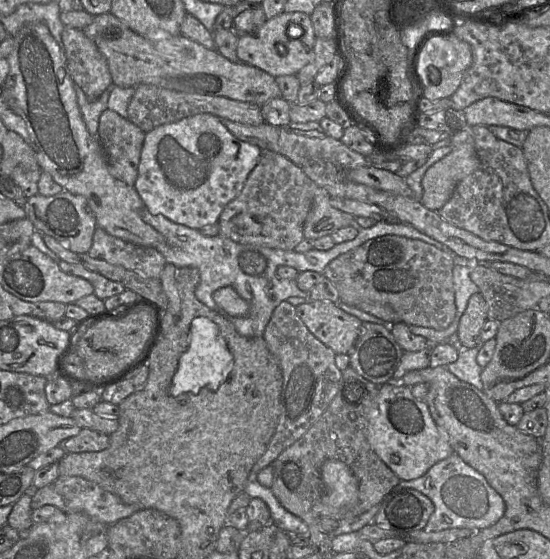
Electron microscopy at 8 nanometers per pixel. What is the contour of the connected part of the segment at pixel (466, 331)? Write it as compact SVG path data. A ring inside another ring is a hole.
M480 293L473 294L468 300L456 332L464 347L473 349L481 346L480 333L487 319L487 304L484 297Z

